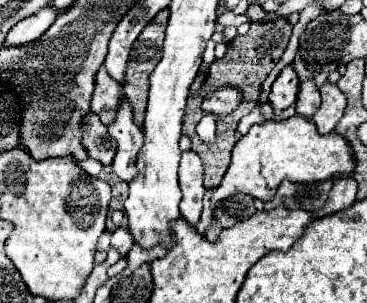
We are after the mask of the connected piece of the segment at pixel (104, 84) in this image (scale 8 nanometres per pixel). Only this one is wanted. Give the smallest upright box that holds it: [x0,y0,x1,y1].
[91,68,125,126]

